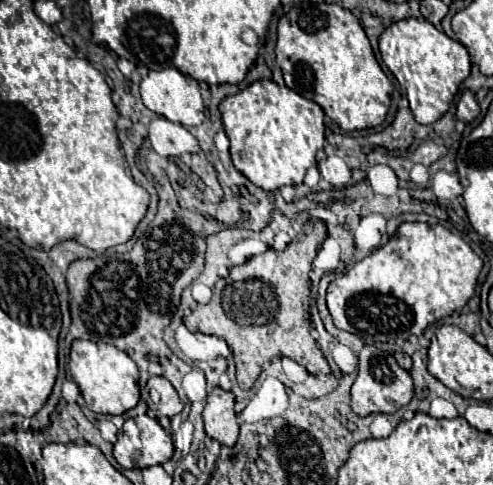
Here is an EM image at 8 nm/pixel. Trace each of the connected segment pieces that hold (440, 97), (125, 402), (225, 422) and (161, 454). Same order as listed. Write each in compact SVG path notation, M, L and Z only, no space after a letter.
M410 17L390 25L380 35L380 55L406 93L414 119L422 125L438 121L448 111L460 83L470 75L470 55L466 47L438 31L426 19Z
M72 341L70 347L70 375L80 387L80 393L94 413L108 413L108 415L122 415L128 409L136 407L140 399L138 389L138 367L132 359L122 359L122 351L114 345L102 343L102 341Z
M220 387L212 389L208 395L208 403L204 407L204 427L206 433L216 439L220 445L234 447L238 441L238 419L234 413L234 395Z
M148 415L126 419L122 433L114 443L114 459L124 469L146 469L152 465L162 465L172 457L172 453L172 437L156 419Z

